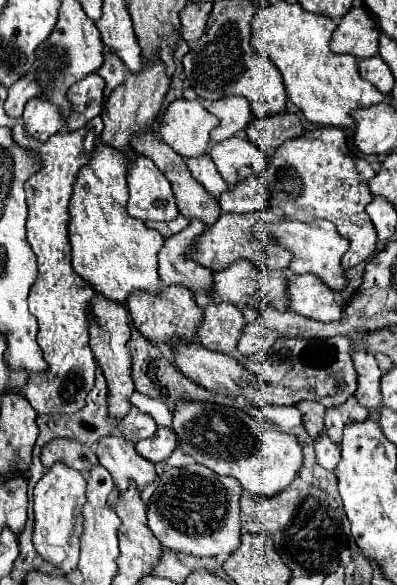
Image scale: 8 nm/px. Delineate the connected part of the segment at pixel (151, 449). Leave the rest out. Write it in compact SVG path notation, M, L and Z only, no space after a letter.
M158 427L154 437L136 443L136 451L152 463L160 463L168 459L174 449L176 449L176 437L170 427Z

